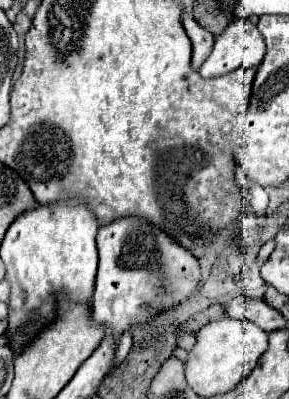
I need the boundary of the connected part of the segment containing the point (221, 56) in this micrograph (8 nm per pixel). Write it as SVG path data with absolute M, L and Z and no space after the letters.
M236 19L214 39L214 49L200 67L200 75L218 77L238 67L258 67L264 55L266 43L256 25L248 19Z

